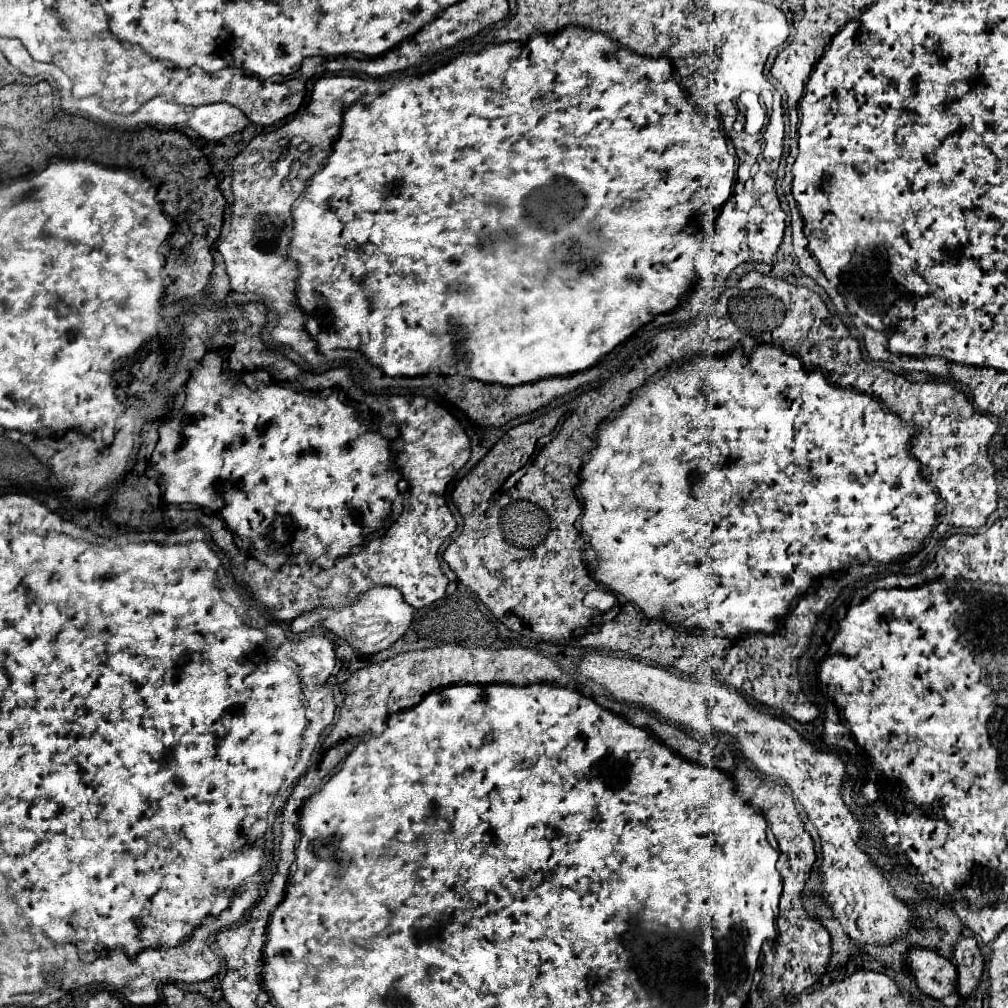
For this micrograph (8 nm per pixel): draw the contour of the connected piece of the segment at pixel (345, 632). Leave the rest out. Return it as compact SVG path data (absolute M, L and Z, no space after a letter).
M375 587L375 589L369 589L367 593L363 593L359 597L359 601L355 601L349 607L317 609L317 611L305 613L293 621L293 627L313 629L313 627L317 627L317 623L321 627L327 627L327 621L329 621L331 633L335 633L339 639L345 639L345 643L349 643L359 653L373 655L373 653L379 653L379 651L391 647L397 639L401 639L409 631L411 621L413 621L413 613L415 613L415 609L405 603L399 589Z

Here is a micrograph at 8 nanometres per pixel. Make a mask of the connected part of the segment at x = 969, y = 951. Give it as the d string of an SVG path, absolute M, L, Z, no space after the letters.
M975 937L961 939L955 945L953 961L955 961L957 973L959 973L959 993L961 995L975 993L975 989L981 981L981 975L983 975L983 965L985 965L977 939Z

